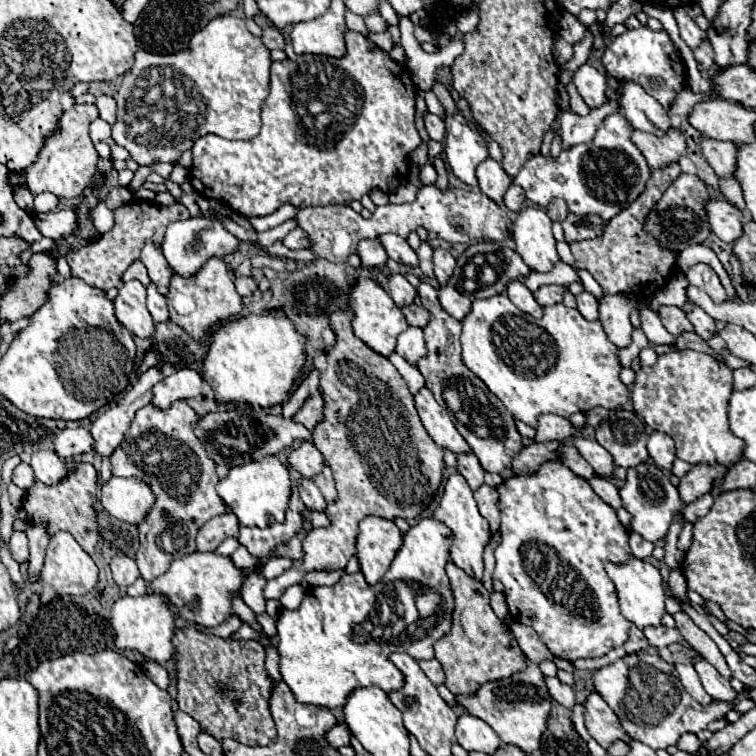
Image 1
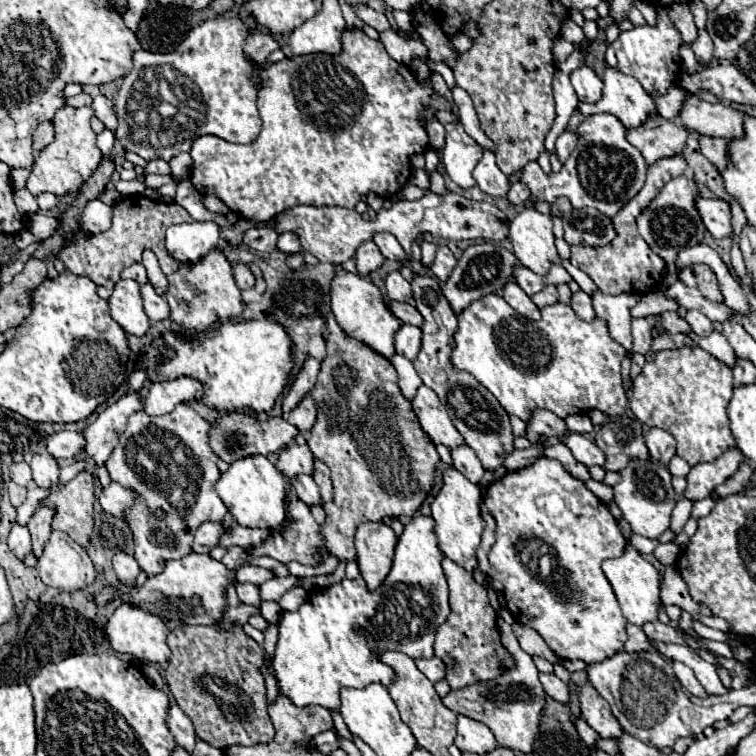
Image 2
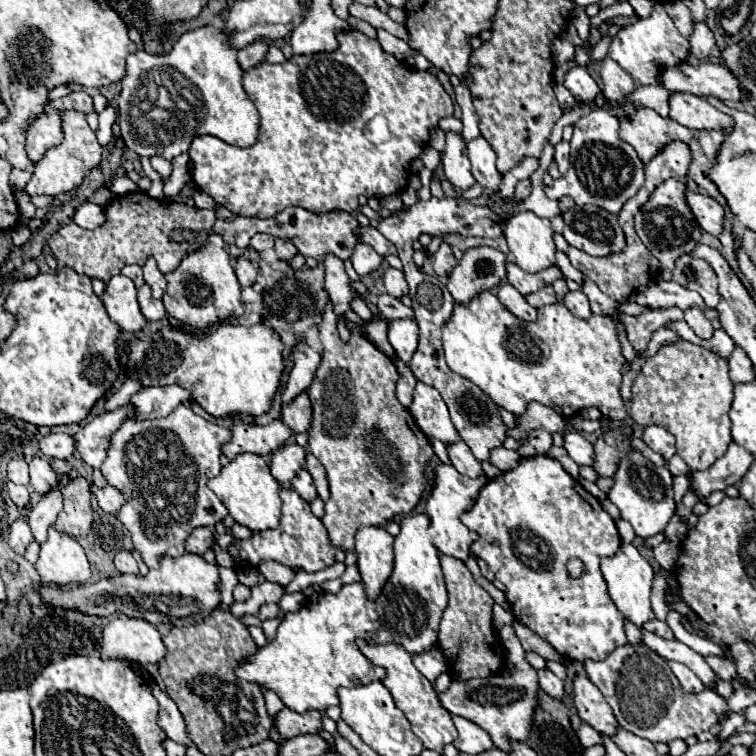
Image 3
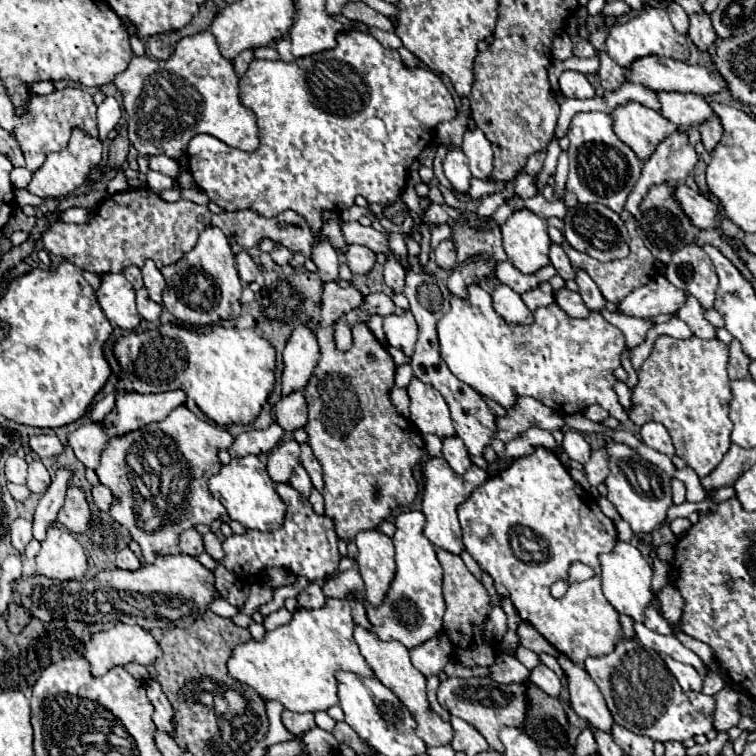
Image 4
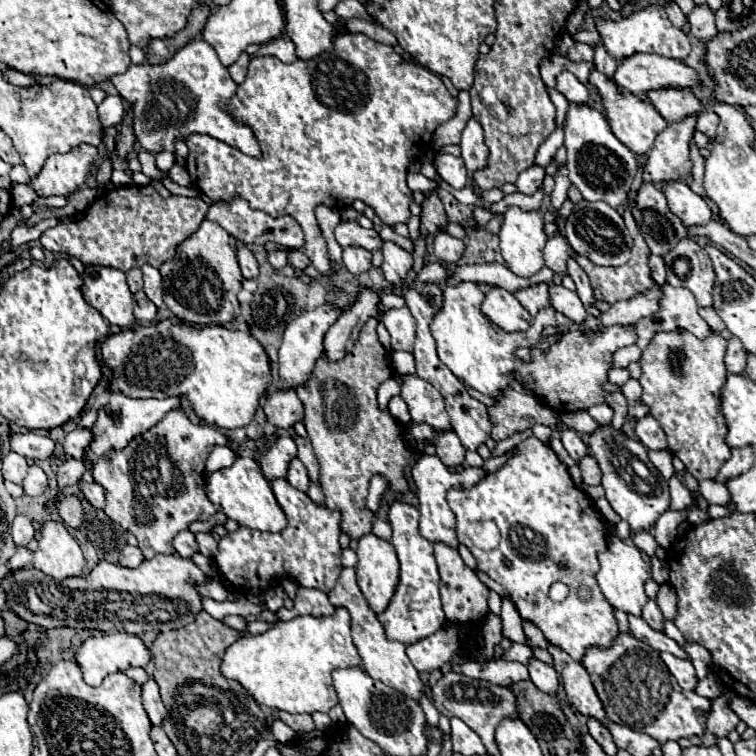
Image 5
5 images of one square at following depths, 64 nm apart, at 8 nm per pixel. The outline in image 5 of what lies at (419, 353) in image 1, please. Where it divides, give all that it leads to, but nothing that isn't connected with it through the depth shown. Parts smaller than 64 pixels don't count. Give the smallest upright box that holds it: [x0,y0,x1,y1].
[377,306,416,409]

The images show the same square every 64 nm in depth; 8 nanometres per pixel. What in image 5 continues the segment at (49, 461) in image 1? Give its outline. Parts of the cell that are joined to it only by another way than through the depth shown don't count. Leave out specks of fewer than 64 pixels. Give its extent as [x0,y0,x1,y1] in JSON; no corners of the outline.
[22,464,48,496]

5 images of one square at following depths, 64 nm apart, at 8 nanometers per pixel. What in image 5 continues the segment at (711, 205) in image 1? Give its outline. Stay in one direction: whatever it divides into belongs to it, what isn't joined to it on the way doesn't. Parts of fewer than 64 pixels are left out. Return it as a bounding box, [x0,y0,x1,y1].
[664,182,712,226]

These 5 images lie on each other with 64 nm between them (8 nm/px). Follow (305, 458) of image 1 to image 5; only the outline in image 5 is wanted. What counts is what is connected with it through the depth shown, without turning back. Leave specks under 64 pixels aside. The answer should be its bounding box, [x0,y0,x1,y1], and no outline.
[260,436,298,480]

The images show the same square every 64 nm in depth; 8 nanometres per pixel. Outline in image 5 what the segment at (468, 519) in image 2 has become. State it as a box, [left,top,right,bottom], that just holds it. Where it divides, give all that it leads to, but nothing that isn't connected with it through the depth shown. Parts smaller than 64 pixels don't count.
[412,454,486,548]

